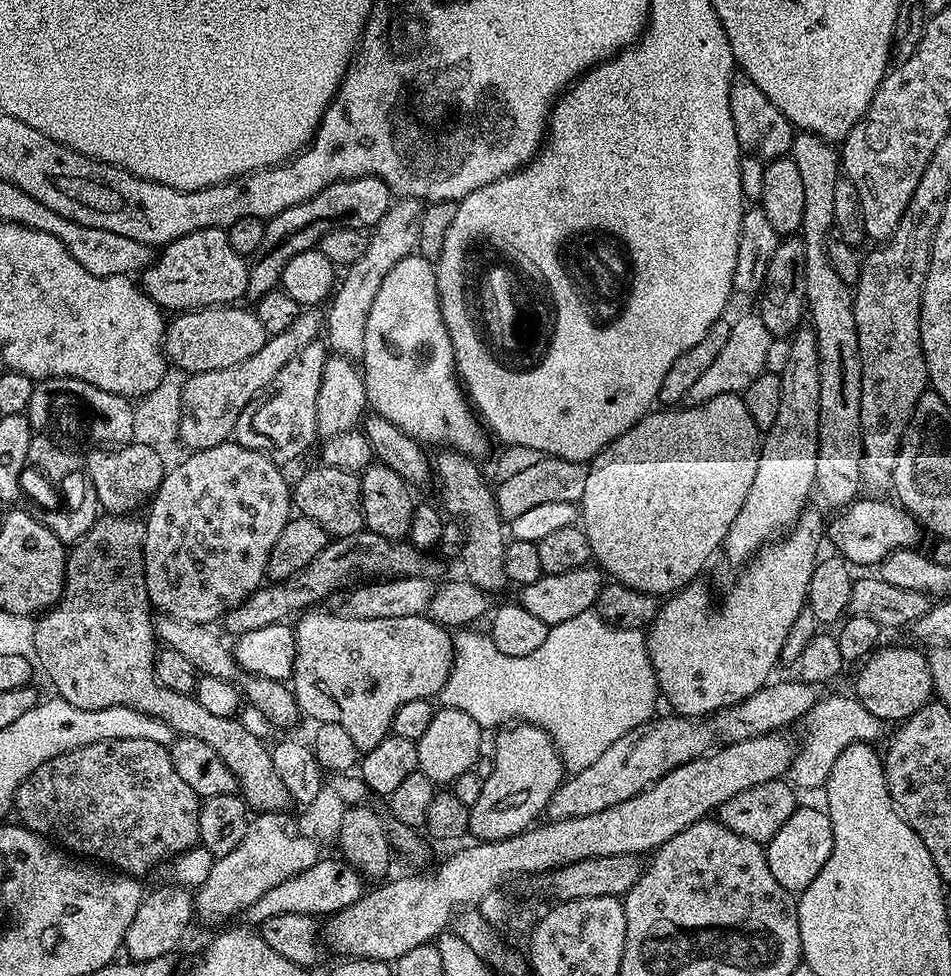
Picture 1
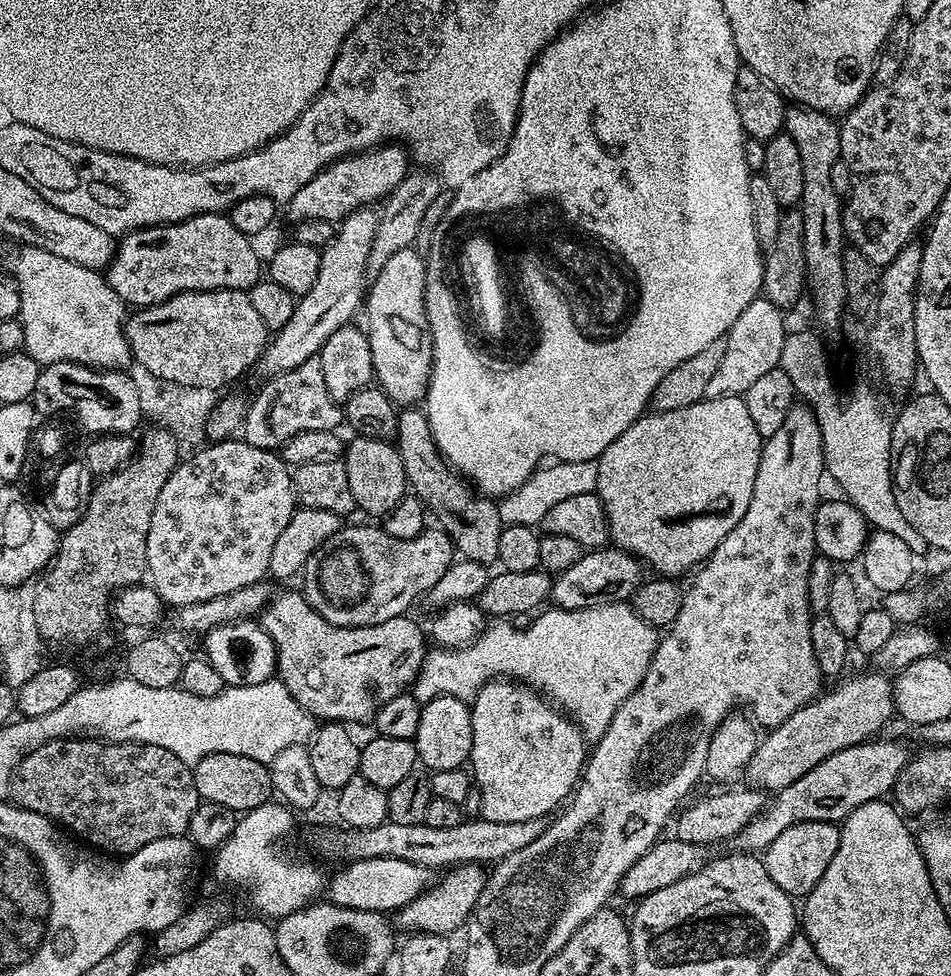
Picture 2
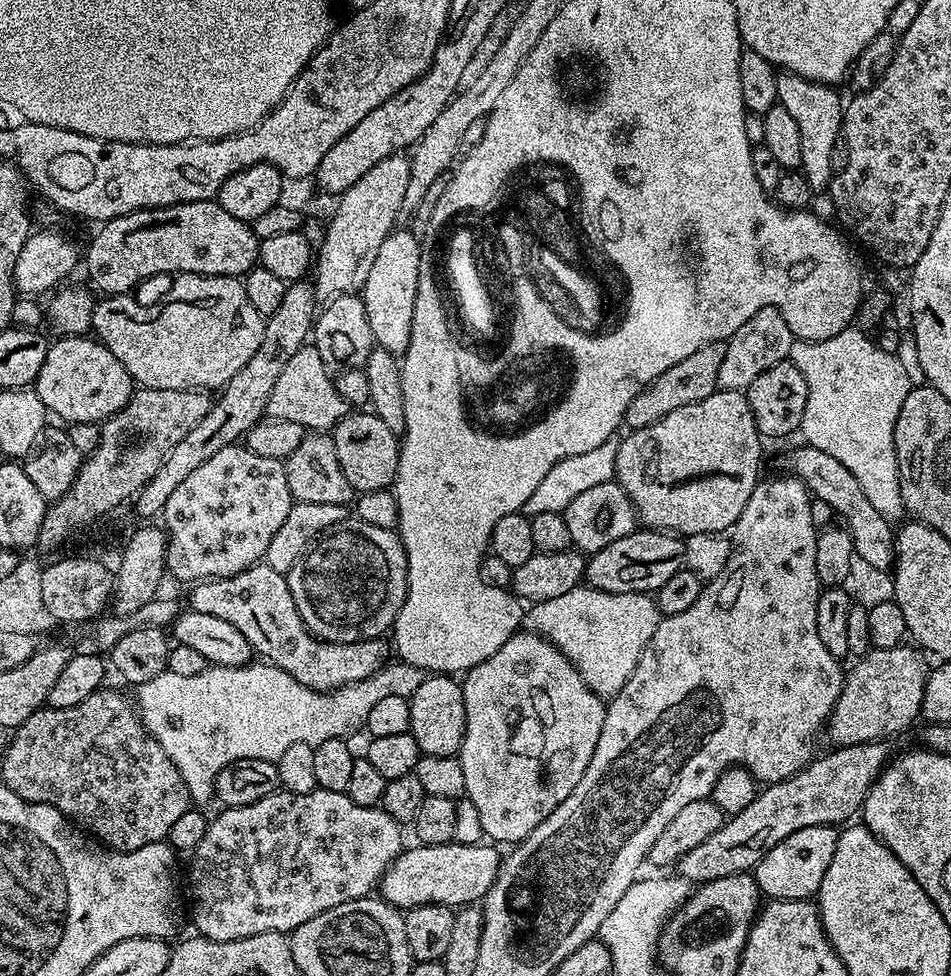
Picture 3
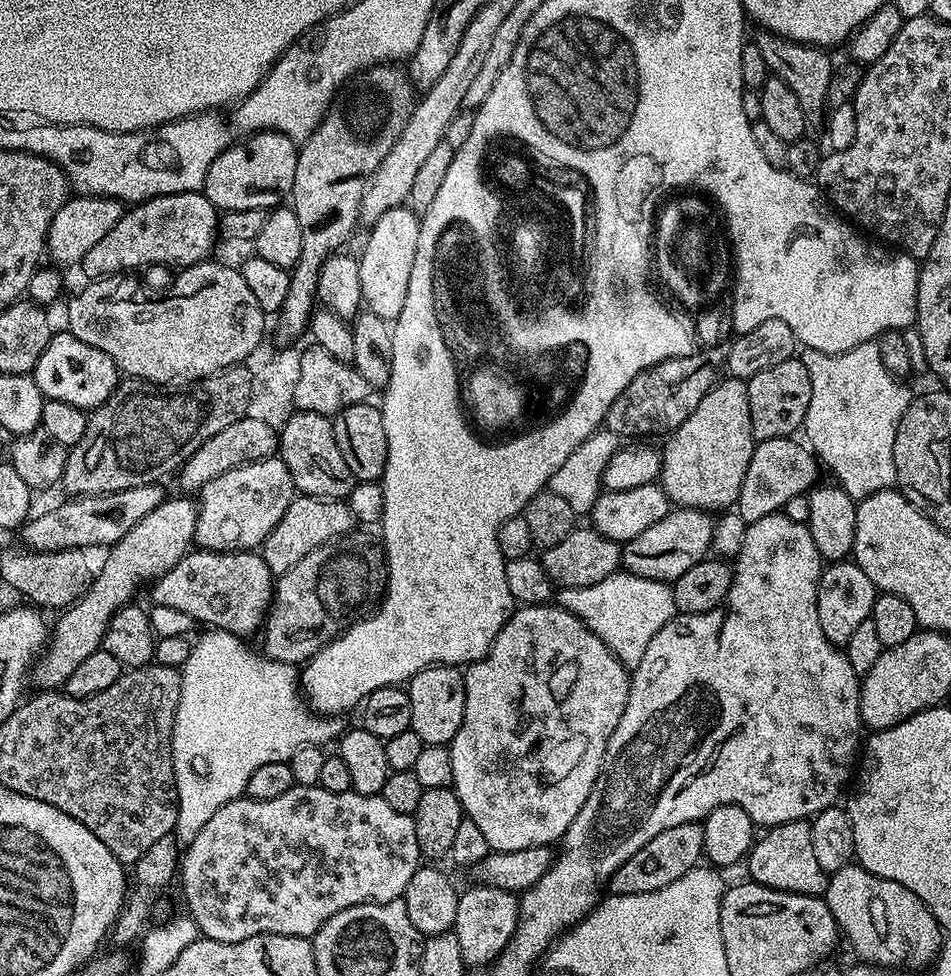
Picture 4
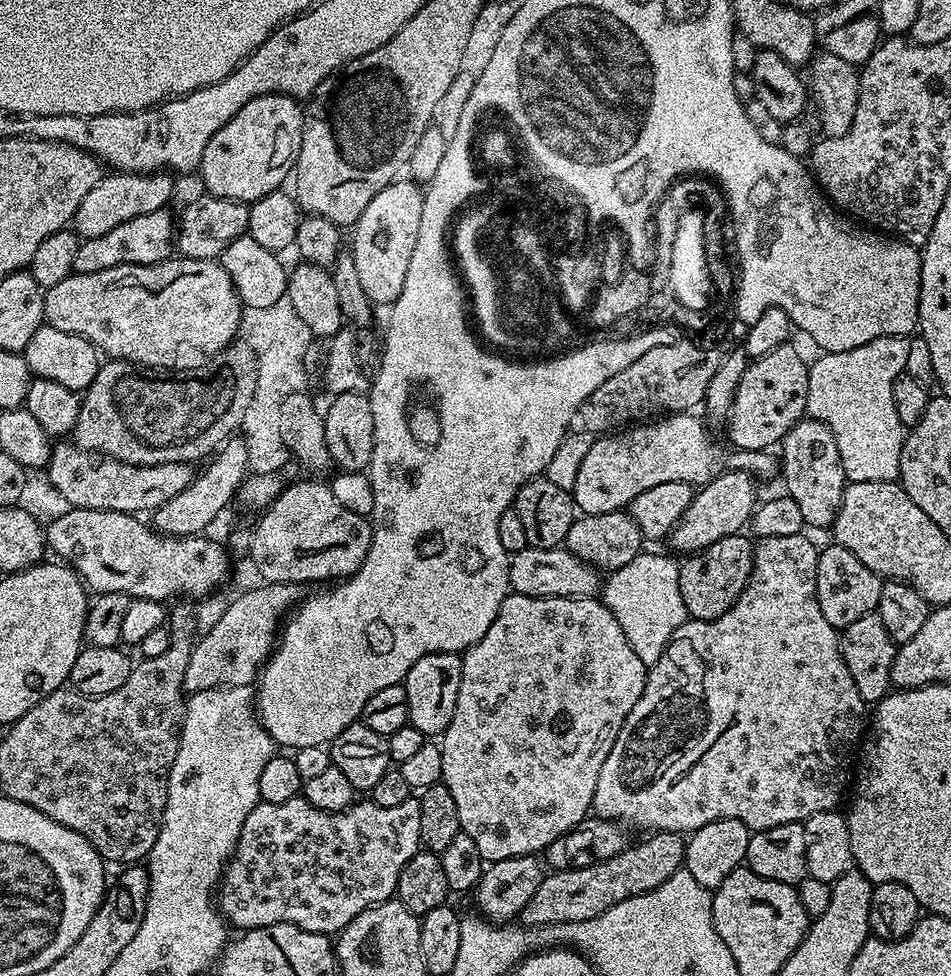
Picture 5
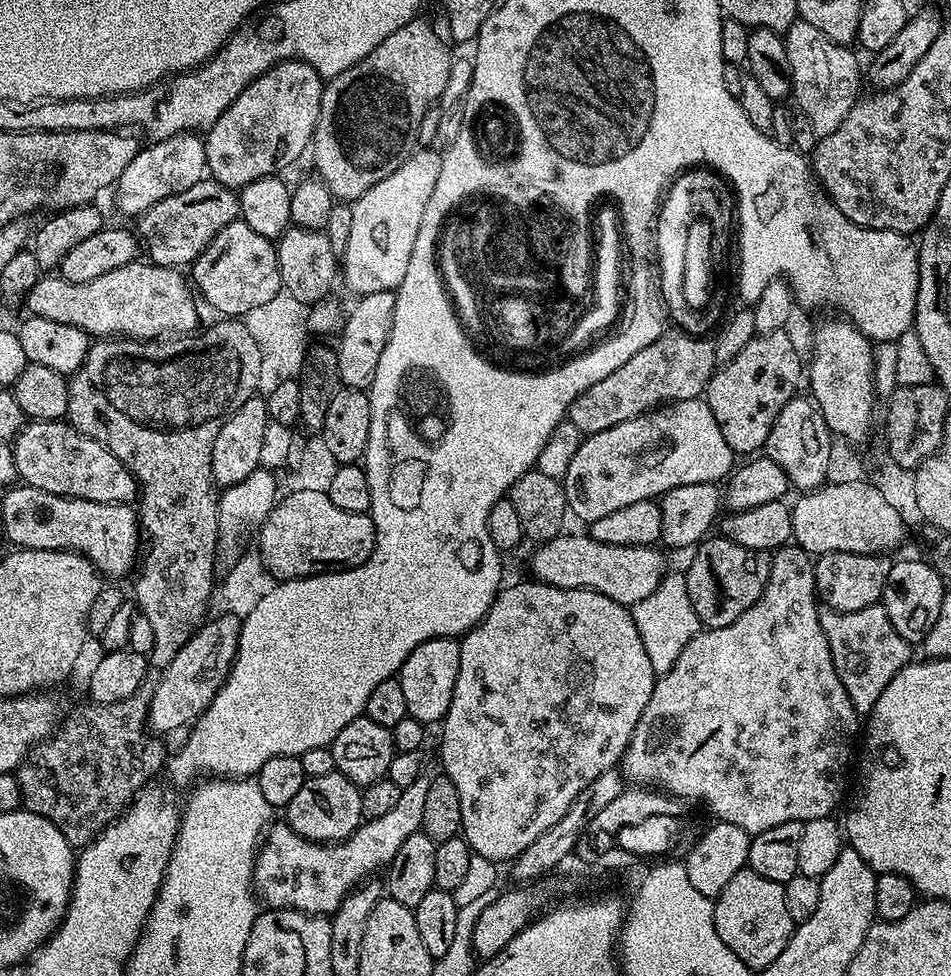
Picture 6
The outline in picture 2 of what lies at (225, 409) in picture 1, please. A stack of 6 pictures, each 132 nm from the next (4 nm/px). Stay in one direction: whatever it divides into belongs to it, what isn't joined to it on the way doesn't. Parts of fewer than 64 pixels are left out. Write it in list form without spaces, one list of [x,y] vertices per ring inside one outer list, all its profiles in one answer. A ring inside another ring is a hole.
[[[368,206],[359,208],[356,212],[351,212],[344,220],[339,221],[336,237],[320,253],[318,279],[315,280],[314,286],[310,286],[307,294],[297,299],[294,318],[290,318],[290,322],[286,322],[286,326],[282,326],[282,330],[269,339],[264,346],[263,354],[255,363],[255,371],[260,371],[261,377],[271,378],[282,374],[286,370],[294,370],[294,366],[302,366],[302,362],[306,362],[310,357],[319,353],[320,347],[326,342],[326,338],[330,338],[330,334],[334,334],[334,330],[338,330],[342,325],[349,323],[353,319],[352,314],[355,312],[356,306],[359,302],[361,305],[366,294],[364,276],[366,277],[368,272],[370,246],[374,242],[378,219],[377,213],[372,211],[373,209]]]

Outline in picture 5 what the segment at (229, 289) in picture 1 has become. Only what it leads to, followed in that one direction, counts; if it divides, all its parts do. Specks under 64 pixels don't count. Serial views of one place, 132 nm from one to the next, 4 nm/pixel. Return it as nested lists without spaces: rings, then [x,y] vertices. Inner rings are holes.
[[[167,207],[154,210],[150,214],[138,214],[122,226],[114,226],[107,234],[98,234],[98,238],[81,239],[74,254],[73,272],[94,274],[98,270],[110,270],[119,264],[157,264],[169,259],[174,252],[177,221],[168,213]]]

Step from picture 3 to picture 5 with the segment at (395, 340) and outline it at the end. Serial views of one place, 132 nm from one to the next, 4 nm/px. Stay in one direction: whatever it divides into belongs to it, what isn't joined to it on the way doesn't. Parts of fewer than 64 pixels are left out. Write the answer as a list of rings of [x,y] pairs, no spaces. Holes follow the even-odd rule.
[[[400,178],[387,184],[386,187],[362,210],[356,219],[350,251],[354,258],[354,266],[358,266],[358,279],[362,281],[362,290],[371,298],[373,305],[391,306],[396,303],[398,294],[402,294],[402,286],[406,283],[406,269],[410,266],[410,254],[414,254],[414,242],[418,242],[418,222],[422,222],[422,202],[424,194],[421,185],[408,178]]]

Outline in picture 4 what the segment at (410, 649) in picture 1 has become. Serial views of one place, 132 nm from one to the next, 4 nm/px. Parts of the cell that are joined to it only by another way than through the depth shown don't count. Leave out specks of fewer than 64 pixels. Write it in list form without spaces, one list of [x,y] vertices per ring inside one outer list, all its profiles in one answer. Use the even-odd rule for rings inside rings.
[[[189,551],[166,574],[151,585],[152,604],[174,606],[182,614],[190,614],[193,622],[204,623],[221,632],[248,638],[251,632],[259,633],[264,627],[264,617],[272,606],[274,573],[266,566],[259,551],[205,552]]]

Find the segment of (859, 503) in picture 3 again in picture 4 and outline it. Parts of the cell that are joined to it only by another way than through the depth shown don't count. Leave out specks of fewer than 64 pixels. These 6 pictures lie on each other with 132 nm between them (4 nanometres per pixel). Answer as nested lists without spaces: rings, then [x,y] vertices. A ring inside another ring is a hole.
[[[784,436],[764,439],[756,444],[736,503],[736,511],[743,523],[749,524],[772,512],[781,511],[790,500],[810,492],[819,481],[819,459],[807,445],[795,440]]]

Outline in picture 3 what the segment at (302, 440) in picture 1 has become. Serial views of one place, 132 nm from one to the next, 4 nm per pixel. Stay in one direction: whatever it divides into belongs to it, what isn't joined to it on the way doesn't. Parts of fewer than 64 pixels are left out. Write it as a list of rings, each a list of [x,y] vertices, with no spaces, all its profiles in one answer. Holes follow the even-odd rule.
[[[305,346],[286,362],[282,374],[278,374],[278,382],[274,382],[274,390],[270,390],[270,402],[267,415],[273,420],[282,422],[298,422],[306,430],[316,434],[324,434],[335,428],[337,422],[348,415],[350,405],[336,389],[333,373],[322,362],[322,354],[314,346]]]

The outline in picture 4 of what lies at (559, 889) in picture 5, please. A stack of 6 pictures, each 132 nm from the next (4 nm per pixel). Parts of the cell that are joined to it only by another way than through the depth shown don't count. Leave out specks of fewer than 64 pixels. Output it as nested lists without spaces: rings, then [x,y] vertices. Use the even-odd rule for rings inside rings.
[[[703,823],[670,826],[670,830],[662,830],[658,838],[650,838],[646,846],[638,850],[626,863],[610,877],[610,888],[617,896],[626,894],[642,894],[650,890],[662,890],[662,886],[670,886],[682,878],[691,868],[701,863],[704,854]]]

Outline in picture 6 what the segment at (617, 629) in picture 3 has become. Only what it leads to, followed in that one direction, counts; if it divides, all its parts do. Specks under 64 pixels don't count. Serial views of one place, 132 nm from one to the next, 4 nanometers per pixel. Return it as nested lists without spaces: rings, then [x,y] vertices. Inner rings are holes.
[[[669,571],[664,581],[650,594],[650,598],[642,598],[642,602],[631,605],[634,622],[638,626],[638,634],[642,638],[642,646],[646,646],[646,655],[650,658],[650,666],[654,666],[657,677],[666,673],[678,662],[678,656],[692,640],[697,632],[701,631],[700,620],[694,614],[694,606],[690,602],[690,594],[686,590],[684,572]]]

